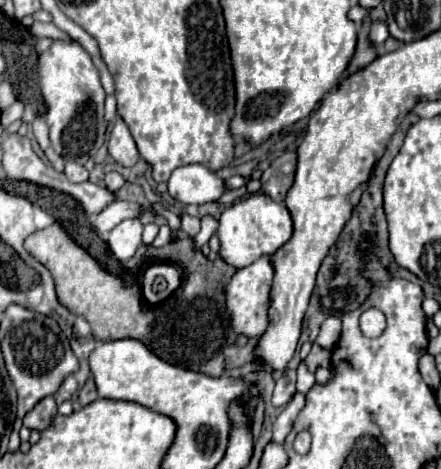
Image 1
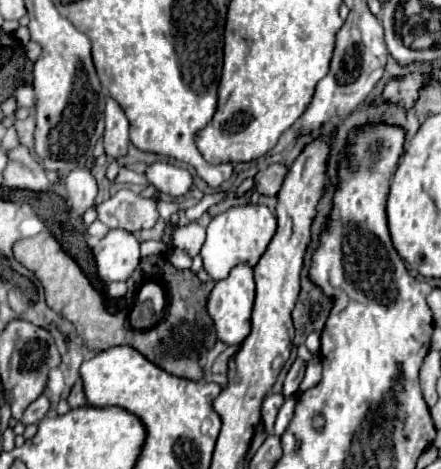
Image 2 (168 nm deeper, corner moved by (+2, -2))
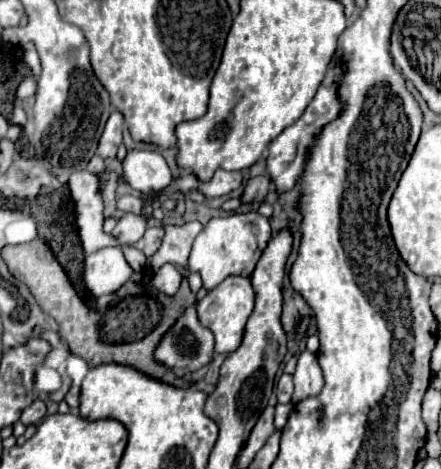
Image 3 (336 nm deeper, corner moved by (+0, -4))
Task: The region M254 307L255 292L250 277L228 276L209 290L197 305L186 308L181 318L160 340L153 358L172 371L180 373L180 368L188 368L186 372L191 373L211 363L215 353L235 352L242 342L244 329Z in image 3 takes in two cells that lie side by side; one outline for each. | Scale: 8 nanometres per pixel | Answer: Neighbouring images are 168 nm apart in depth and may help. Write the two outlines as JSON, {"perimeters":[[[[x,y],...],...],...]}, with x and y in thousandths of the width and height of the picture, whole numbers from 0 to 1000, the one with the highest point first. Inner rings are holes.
{"perimeters":[[[[517,588],[494,610],[474,618],[442,650],[449,680],[460,695],[472,699],[488,727],[488,753],[524,755],[533,751],[553,719],[553,701],[562,678],[576,663],[578,623],[567,591]]],[[[438,650],[372,712],[347,763],[390,791],[408,795],[408,785],[426,785],[422,793],[433,795],[478,774],[483,755],[485,716],[454,689]]]]}

